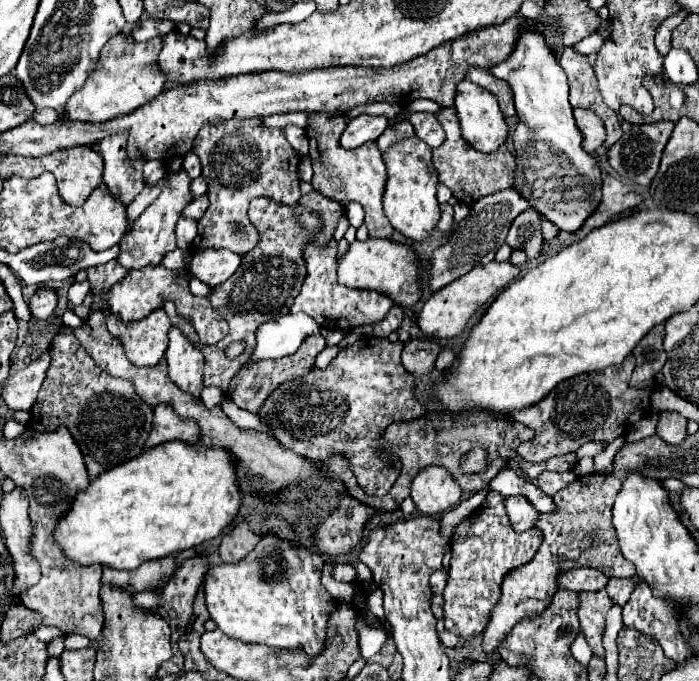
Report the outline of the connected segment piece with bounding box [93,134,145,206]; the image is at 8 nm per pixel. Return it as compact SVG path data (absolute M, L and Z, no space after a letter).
M113 134L93 148L105 160L105 176L103 176L105 186L121 204L129 206L133 198L145 188L145 182L143 182L143 162L127 160L125 146L127 136Z

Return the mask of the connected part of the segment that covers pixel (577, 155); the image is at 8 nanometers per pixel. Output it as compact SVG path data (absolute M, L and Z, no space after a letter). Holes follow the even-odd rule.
M525 30L513 54L489 70L493 76L509 82L519 112L519 124L513 134L517 156L515 188L557 228L565 232L579 230L601 202L603 178L597 160L583 150L583 134L573 120L569 82L563 68L555 54L549 52L545 38L535 30ZM551 182L555 182L555 188Z

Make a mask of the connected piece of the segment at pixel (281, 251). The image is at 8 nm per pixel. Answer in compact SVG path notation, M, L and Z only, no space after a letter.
M257 198L251 200L249 206L249 220L259 232L259 244L253 248L253 252L247 252L241 256L241 266L237 272L217 288L213 288L213 294L209 296L213 308L219 308L219 312L229 320L229 334L219 340L213 346L203 346L201 352L205 356L205 386L217 386L223 392L227 390L229 380L237 372L237 362L229 360L225 356L225 348L231 342L243 340L247 348L255 348L255 332L263 322L269 322L277 316L285 316L299 294L303 280L307 276L303 250L307 240L311 240L305 230L293 220L293 208L285 204L273 204L273 200Z

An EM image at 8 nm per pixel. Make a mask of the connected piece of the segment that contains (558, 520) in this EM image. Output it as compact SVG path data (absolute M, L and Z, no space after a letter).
M587 474L567 484L553 496L559 510L553 514L541 514L541 520L537 520L535 524L535 528L543 532L543 546L529 564L509 572L509 576L505 576L503 580L501 598L495 604L491 620L483 632L483 650L487 654L497 650L497 646L507 638L517 622L525 618L537 618L541 616L541 612L545 612L545 608L553 600L553 594L559 590L557 576L561 572L569 568L589 566L609 578L635 576L635 566L623 558L617 544L617 532L611 522L611 508L619 490L621 480L615 474Z

